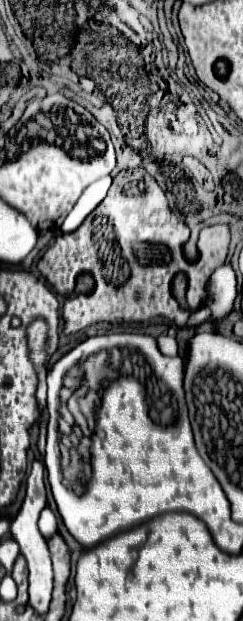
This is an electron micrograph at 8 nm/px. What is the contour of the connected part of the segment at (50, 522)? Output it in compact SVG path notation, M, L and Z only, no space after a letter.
M43 508L41 518L39 518L39 530L45 538L49 538L51 534L57 532L57 522L55 522L55 514L51 512L51 508Z

